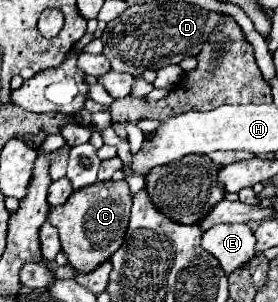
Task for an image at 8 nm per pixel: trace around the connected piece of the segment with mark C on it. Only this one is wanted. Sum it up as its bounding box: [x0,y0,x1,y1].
[48,179,132,273]

